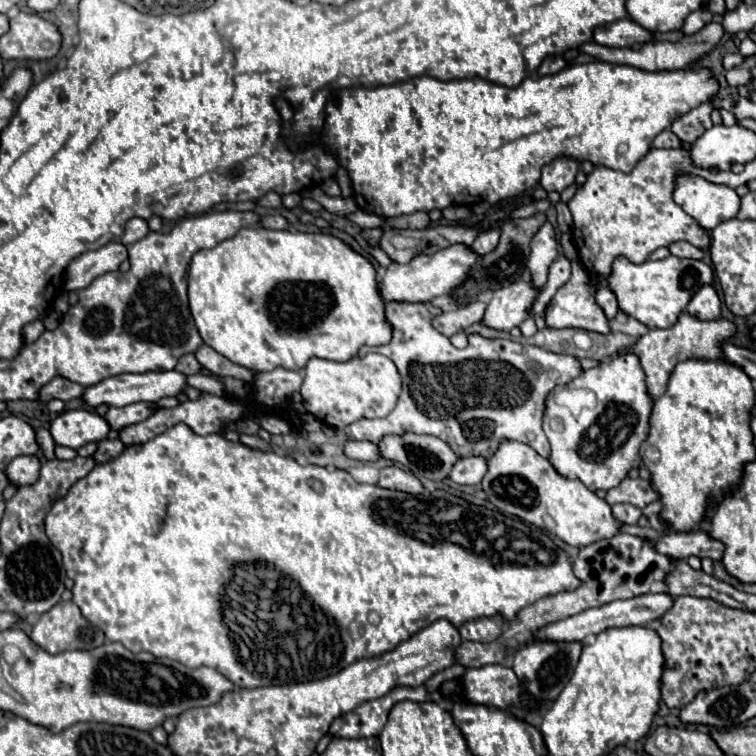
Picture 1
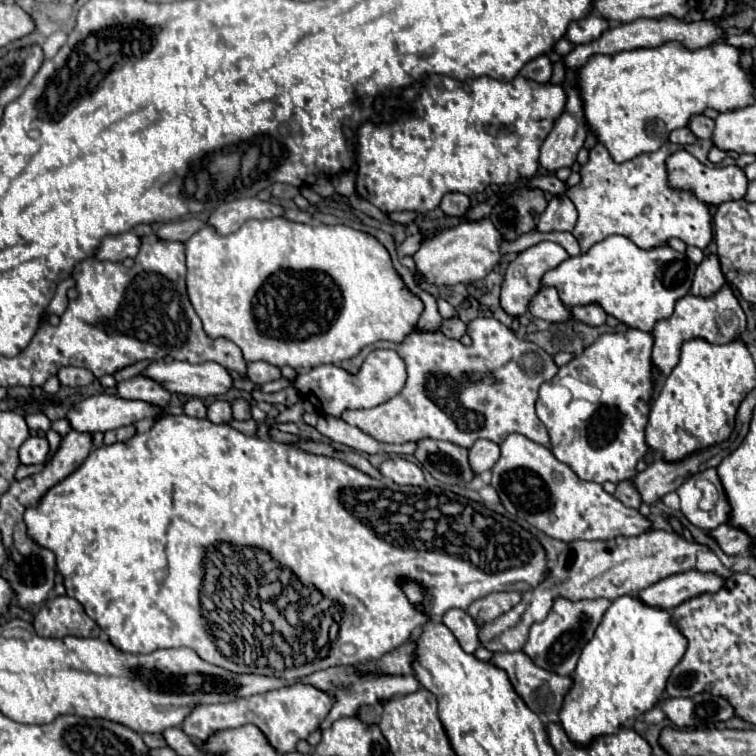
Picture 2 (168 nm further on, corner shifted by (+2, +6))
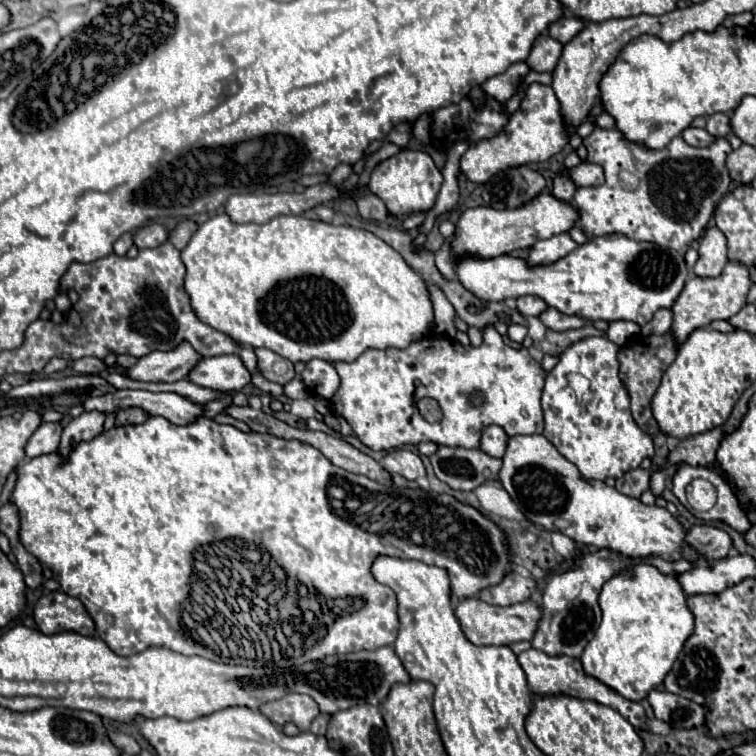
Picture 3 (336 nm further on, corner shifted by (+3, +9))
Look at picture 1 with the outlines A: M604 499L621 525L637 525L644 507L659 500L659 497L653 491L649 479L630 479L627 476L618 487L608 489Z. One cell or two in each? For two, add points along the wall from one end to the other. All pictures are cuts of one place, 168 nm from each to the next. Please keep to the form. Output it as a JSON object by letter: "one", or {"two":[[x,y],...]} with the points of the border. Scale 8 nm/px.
{"A":{"two":[[610,505],[627,502],[635,504],[641,510]]}}

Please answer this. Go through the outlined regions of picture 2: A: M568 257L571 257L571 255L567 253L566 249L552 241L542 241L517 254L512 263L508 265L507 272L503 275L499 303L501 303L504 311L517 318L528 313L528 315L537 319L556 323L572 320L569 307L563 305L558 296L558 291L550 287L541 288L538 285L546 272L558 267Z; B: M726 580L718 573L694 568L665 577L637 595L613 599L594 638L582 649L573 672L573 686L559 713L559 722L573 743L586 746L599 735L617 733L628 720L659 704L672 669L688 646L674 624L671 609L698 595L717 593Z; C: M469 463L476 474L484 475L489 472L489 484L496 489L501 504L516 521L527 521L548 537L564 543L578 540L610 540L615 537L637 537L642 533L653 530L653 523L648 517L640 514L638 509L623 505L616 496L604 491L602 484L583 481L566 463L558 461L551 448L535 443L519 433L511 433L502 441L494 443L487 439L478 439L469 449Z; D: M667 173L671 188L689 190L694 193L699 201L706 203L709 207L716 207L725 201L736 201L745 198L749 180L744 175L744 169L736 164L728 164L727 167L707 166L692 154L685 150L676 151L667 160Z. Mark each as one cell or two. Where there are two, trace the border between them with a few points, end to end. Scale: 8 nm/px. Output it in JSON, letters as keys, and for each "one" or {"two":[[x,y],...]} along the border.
{"A":{"two":[[540,287],[527,303],[528,312]]},"B":{"two":[[639,594],[651,606],[670,610]]},"C":{"two":[[499,444],[499,457],[488,471]]},"D":"one"}

